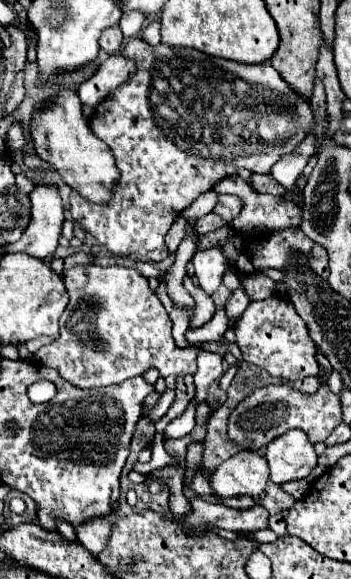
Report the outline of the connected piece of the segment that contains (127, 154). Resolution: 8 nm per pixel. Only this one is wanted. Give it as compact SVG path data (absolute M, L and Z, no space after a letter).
M138 37L128 41L122 55L136 61L138 73L120 89L110 93L94 109L90 121L94 135L114 153L120 169L120 183L108 205L94 205L72 191L70 213L112 255L162 261L168 257L164 235L182 209L186 209L200 193L206 193L238 169L270 173L270 167L282 155L292 151L312 129L314 117L310 103L298 97L270 63L244 65L208 57L200 51L184 47L150 47Z

